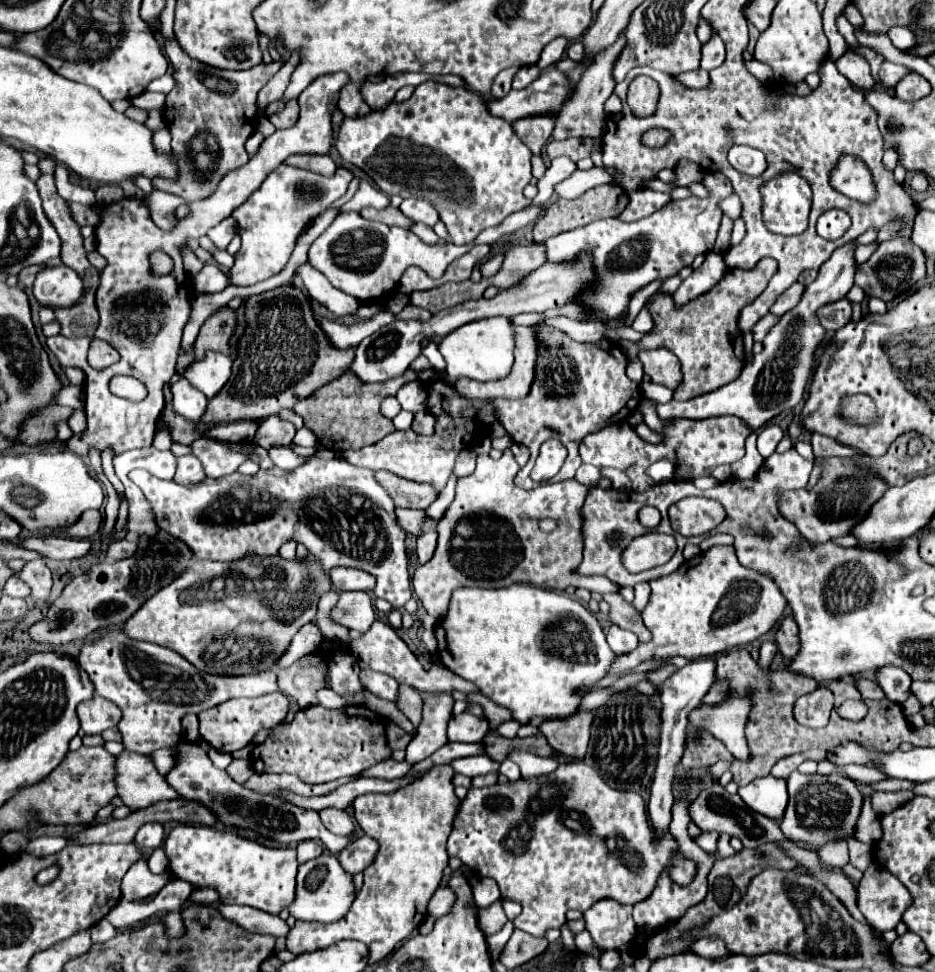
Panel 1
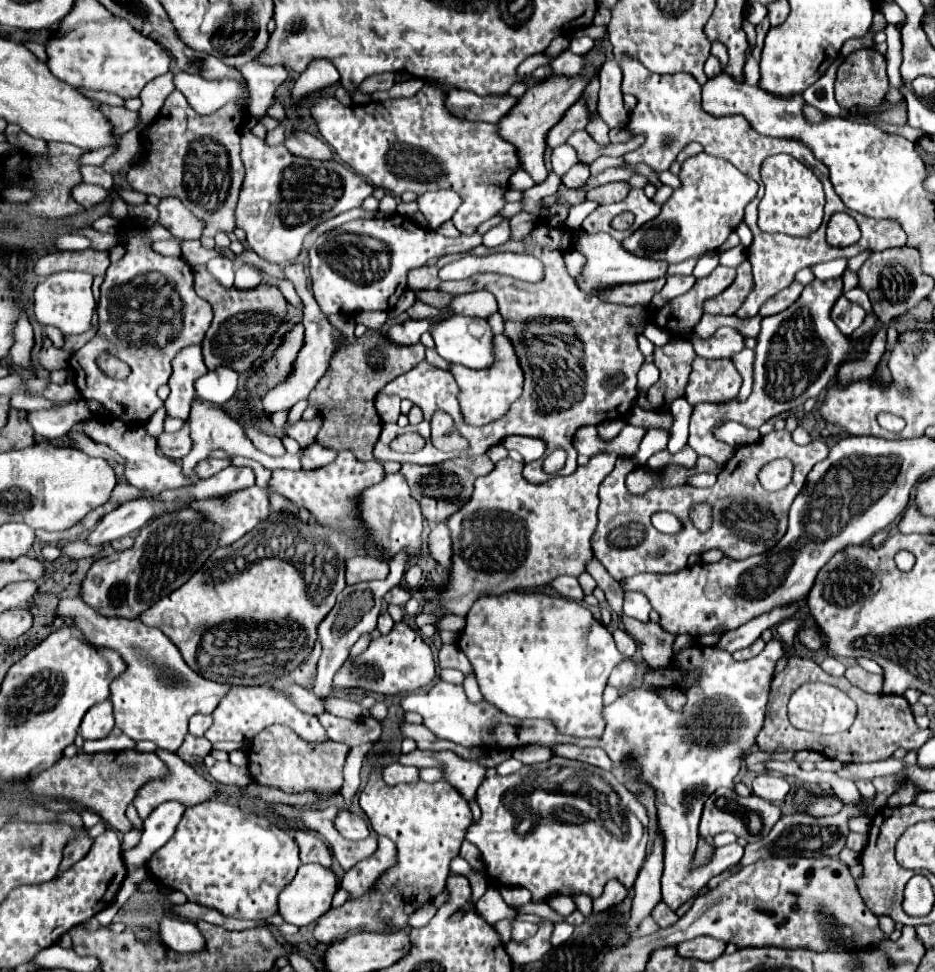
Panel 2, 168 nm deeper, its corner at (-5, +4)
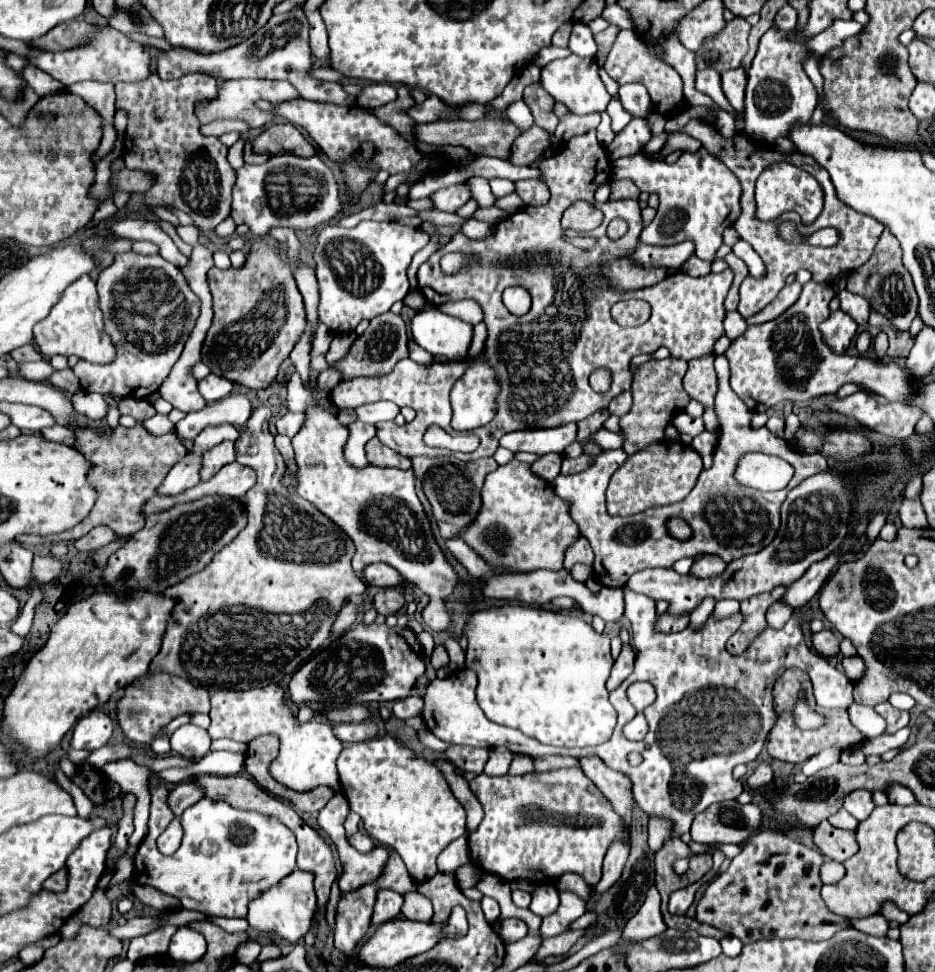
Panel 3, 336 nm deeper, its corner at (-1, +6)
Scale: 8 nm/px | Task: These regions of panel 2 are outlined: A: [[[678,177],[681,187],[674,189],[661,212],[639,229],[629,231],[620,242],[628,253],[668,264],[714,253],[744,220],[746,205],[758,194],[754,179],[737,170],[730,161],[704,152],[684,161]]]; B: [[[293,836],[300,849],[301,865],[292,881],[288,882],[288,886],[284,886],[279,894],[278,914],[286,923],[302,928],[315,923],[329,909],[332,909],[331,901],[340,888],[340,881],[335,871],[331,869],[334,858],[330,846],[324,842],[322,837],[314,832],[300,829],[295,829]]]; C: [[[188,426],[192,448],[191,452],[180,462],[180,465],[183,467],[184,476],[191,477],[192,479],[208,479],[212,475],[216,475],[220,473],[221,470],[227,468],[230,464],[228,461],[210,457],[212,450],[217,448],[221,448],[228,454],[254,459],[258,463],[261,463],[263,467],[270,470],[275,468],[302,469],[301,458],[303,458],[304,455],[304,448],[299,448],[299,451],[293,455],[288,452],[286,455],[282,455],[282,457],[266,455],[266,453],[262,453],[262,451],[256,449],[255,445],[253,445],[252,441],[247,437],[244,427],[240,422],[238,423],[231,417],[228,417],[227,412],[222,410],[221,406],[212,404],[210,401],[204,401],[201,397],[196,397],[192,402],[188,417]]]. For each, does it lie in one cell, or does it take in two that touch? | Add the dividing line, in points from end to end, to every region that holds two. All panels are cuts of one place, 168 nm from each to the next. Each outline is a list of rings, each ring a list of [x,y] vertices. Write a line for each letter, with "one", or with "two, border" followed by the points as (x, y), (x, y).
A: one
B: two, border (301, 864), (314, 862), (330, 868)
C: two, border (209, 457), (202, 458), (193, 467), (194, 478)

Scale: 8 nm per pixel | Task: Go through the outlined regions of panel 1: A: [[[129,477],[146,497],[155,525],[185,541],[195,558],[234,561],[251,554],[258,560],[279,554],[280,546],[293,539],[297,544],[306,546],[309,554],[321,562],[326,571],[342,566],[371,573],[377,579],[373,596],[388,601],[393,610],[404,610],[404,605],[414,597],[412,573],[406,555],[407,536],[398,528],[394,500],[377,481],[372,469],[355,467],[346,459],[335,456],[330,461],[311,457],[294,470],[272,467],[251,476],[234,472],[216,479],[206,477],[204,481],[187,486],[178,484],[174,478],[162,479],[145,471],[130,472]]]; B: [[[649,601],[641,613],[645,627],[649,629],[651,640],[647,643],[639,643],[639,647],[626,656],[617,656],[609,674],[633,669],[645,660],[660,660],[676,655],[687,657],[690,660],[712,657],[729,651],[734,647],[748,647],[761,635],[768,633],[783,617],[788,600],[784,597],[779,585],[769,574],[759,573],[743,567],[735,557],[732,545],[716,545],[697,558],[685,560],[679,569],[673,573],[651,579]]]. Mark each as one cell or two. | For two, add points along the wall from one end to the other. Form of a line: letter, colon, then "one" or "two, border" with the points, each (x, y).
A: one
B: one

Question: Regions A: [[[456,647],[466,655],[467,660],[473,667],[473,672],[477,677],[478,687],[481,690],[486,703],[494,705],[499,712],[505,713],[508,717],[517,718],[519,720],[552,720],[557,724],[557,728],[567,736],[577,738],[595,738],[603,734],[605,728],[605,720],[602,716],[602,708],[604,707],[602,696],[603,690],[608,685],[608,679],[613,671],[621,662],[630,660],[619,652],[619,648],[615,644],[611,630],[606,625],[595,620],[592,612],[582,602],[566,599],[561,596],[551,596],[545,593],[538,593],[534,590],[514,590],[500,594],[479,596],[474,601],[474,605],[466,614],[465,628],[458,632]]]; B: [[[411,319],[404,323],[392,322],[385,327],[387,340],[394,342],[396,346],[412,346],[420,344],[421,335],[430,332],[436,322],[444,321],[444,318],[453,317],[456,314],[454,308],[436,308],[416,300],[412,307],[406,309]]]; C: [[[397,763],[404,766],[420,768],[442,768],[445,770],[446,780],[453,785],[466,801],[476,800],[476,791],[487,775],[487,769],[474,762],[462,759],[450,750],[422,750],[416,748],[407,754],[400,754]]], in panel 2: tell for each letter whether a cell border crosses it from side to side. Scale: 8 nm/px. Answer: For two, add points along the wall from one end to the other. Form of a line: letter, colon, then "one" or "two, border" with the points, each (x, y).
A: one
B: two, border (441, 309), (432, 316), (411, 318)
C: one

